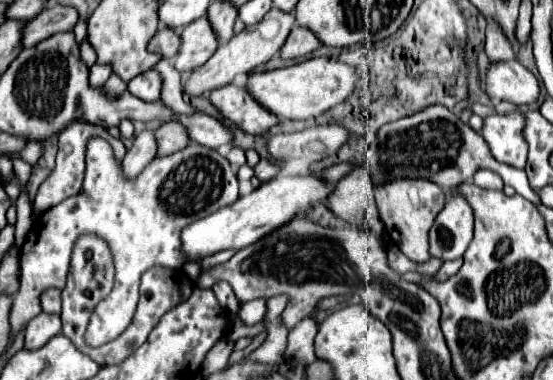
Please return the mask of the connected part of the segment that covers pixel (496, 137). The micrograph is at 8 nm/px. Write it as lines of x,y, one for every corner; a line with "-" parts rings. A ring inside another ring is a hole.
511,112
505,116
493,114
483,118
481,136
491,148
495,160
511,164
515,168
525,168
527,144
523,142
523,112

